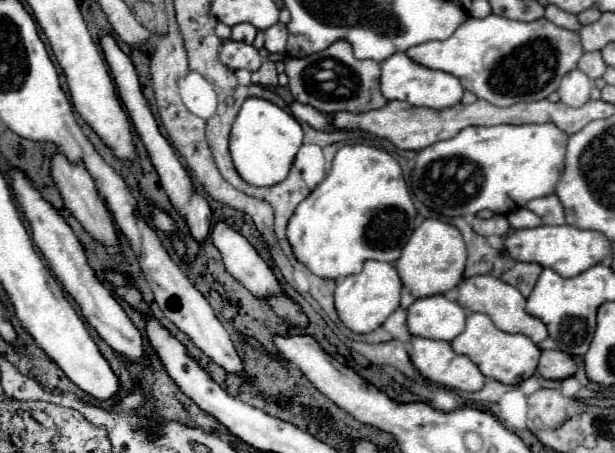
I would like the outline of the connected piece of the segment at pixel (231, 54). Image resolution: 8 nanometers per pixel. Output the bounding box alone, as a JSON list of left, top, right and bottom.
[220,40,262,72]

